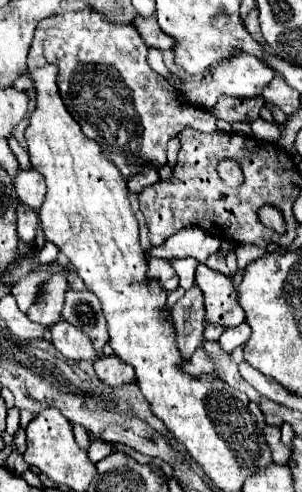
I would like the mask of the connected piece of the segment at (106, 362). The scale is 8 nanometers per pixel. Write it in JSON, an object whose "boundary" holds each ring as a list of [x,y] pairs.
{"boundary":[[[102,356],[98,362],[94,362],[98,378],[108,386],[124,386],[136,382],[134,368],[130,364],[124,364],[118,356]]]}

